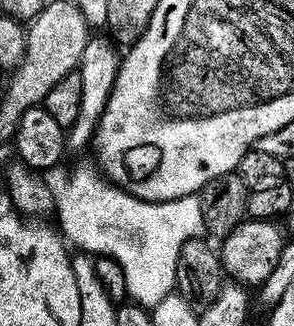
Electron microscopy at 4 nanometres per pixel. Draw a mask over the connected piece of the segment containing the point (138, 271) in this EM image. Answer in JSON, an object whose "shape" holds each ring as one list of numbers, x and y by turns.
{"shape":[[93,161,90,162,80,163,70,176,62,168,45,171,44,179,54,195,54,205,58,212,57,229,71,247,78,246,74,248,91,256,103,254,117,260,120,268,124,268,124,280,128,280,129,297,137,305,153,308,166,296,175,293,176,260,180,256,180,248,184,248,188,240,203,233,202,199,198,194,189,194,167,202,149,202,114,185,103,177]]}

